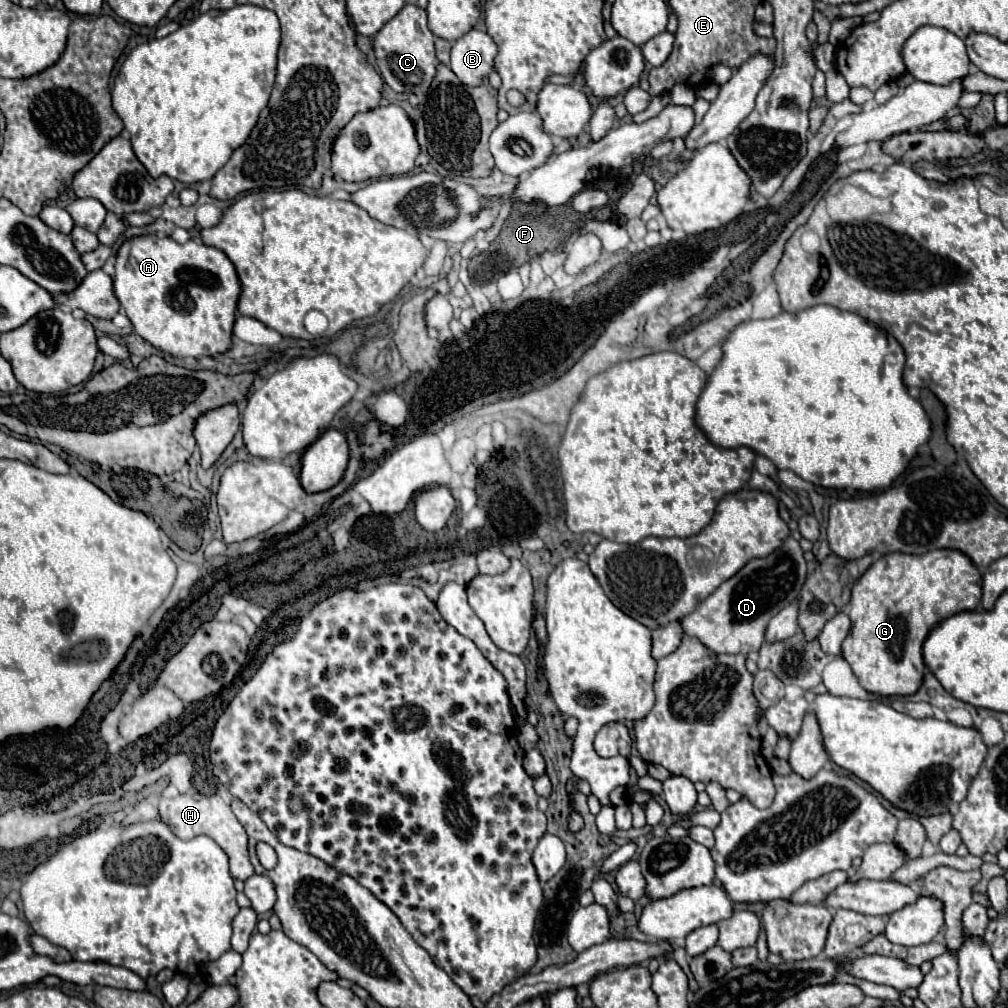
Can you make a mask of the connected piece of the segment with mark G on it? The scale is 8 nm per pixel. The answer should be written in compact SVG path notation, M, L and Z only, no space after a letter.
M938 548L924 554L902 554L892 552L878 558L854 584L850 598L850 620L852 630L842 642L842 654L852 666L860 686L868 692L882 696L906 696L914 694L924 676L924 660L922 660L922 642L928 632L940 620L954 616L962 610L976 610L982 598L982 574L974 566L974 562L960 550Z

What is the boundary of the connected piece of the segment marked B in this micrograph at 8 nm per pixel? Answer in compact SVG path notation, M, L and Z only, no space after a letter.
M470 30L458 38L450 52L450 70L466 86L480 86L494 70L494 56L498 48L494 40L480 30Z

